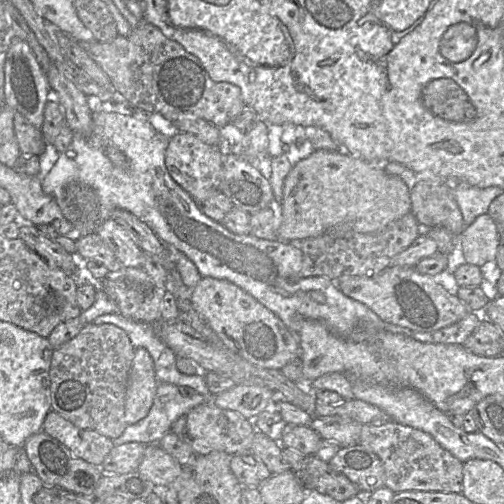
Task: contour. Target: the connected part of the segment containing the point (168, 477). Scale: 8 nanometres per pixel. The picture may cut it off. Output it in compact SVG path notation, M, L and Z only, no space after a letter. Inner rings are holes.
M159 444L146 445L137 471L150 480L156 488L164 489L181 473L182 465Z

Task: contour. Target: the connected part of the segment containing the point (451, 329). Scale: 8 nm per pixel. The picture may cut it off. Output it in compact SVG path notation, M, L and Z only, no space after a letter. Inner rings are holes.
M473 311L460 321L432 332L412 331L412 337L425 343L445 343L463 345L466 339L473 333L482 320L482 315Z

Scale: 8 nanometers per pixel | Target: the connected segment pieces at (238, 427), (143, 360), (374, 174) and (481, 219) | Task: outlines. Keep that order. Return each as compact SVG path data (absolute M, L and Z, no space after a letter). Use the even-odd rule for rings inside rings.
M207 399L177 418L171 426L171 431L189 444L196 455L205 455L212 451L222 451L231 456L254 455L251 444L256 428L251 420L244 418L236 411L216 406L211 399Z
M143 347L134 349L125 392L127 424L133 424L146 416L152 405L157 384L151 355Z
M343 149L338 151L316 150L301 159L285 178L281 202L281 224L277 239L291 241L320 235L349 237L357 233L377 233L392 222L411 212L411 190L398 176L388 174L382 163L364 160Z
M488 214L478 216L456 238L451 262L461 262L481 267L496 259L499 234Z

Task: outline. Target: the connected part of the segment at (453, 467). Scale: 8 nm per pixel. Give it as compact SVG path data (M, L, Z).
M394 421L380 425L363 424L359 444L380 458L385 471L384 486L394 493L410 490L453 493L462 491L463 463L421 430Z

